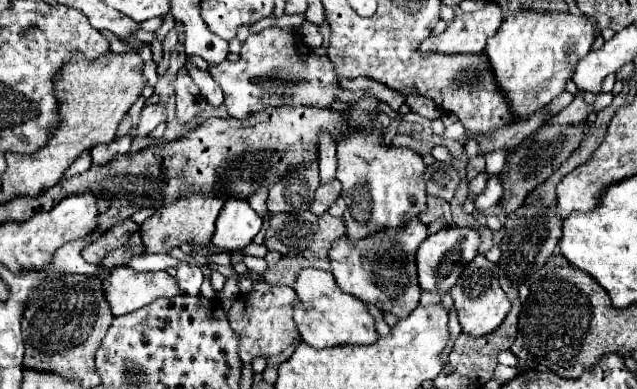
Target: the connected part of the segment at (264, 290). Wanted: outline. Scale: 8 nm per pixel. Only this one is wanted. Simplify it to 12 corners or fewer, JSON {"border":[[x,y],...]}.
{"border":[[253,282],[227,318],[239,356],[281,354],[299,338],[293,288]]}

